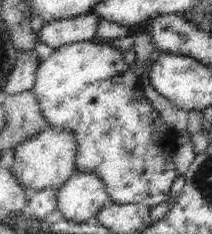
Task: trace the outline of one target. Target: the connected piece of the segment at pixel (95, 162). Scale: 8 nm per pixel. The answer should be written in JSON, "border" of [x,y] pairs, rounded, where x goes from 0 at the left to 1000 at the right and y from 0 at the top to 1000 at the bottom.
{"border":[[[401,171],[363,184],[325,184],[264,209],[212,256],[189,256],[175,303],[156,393],[170,406],[179,453],[198,474],[217,526],[259,551],[330,560],[354,573],[368,632],[358,637],[354,705],[373,731],[434,731],[453,739],[495,782],[514,855],[552,872],[670,872],[693,889],[731,889],[755,868],[802,850],[807,799],[825,761],[840,752],[830,705],[811,684],[816,650],[835,628],[840,573],[825,556],[778,534],[755,483],[731,474],[722,444],[684,415],[679,389],[660,372],[660,338],[646,338],[623,291],[580,256],[580,218],[533,197],[528,179],[472,179],[472,171]]]}

